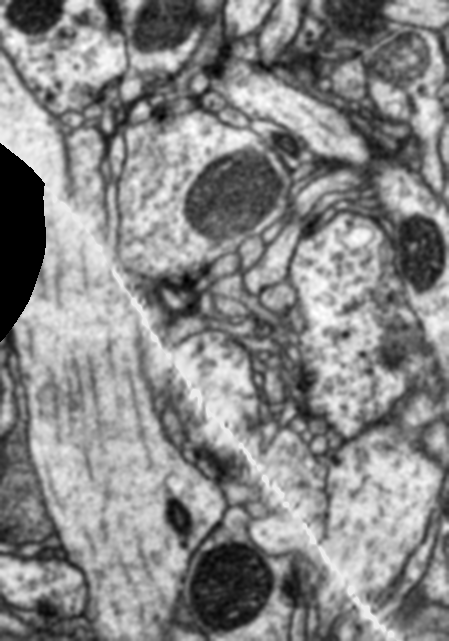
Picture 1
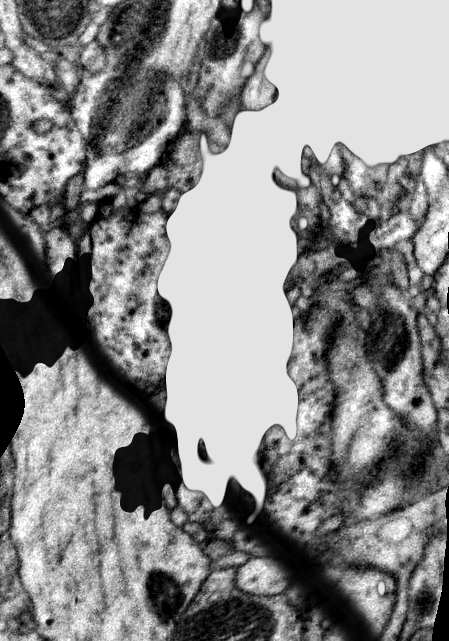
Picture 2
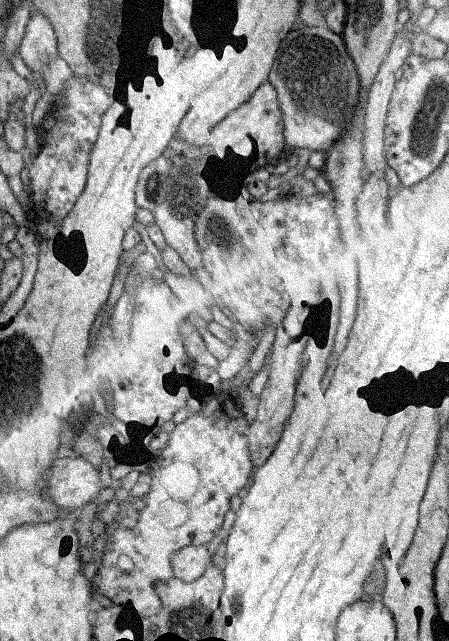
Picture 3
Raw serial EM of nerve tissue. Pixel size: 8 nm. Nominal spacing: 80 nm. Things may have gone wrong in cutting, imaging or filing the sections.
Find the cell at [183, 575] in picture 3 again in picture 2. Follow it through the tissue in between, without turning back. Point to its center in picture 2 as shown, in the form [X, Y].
[270, 577]

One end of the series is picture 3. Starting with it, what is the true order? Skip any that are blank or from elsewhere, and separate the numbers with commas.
3, 2, 1

